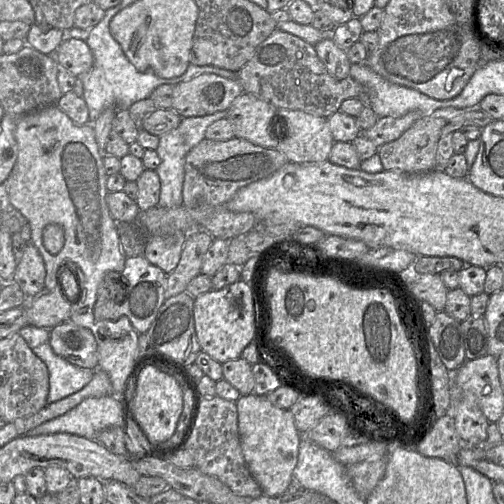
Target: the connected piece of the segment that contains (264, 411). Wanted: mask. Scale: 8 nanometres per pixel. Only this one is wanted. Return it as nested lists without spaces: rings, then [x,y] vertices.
[[[241,395],[236,402],[238,430],[242,452],[253,478],[263,493],[269,497],[284,494],[292,487],[293,471],[297,465],[302,434],[295,425],[290,409],[282,409],[267,398],[267,395]]]

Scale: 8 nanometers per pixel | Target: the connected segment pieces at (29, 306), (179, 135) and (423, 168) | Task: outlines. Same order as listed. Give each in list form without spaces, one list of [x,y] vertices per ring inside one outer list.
[[[67,262],[58,270],[57,284],[53,291],[44,291],[39,296],[29,299],[25,304],[27,323],[38,328],[52,329],[67,322],[71,315],[70,303],[61,287],[60,273],[62,269],[69,269],[77,283],[83,282],[82,271],[72,262]]]
[[[227,111],[213,114],[182,118],[180,125],[159,137],[159,144],[155,150],[160,158],[160,164],[155,170],[160,179],[160,198],[158,206],[173,208],[183,206],[183,182],[185,177],[185,160],[190,150],[204,138],[207,128],[215,121],[227,118]]]
[[[446,107],[435,110],[430,116],[422,117],[398,139],[378,148],[384,170],[400,170],[406,173],[426,173],[435,169],[435,157],[438,141],[441,137],[452,134],[464,127],[466,109]]]

